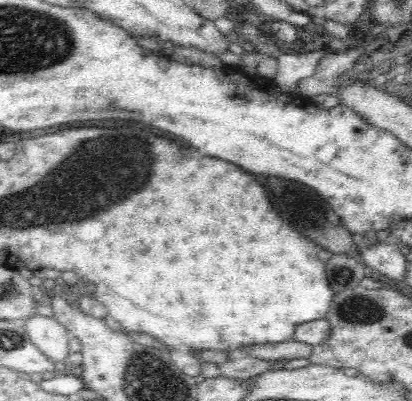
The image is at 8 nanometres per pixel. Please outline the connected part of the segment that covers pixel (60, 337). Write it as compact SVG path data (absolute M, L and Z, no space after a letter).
M44 312L27 321L23 327L33 346L54 364L56 371L61 371L71 354L67 329L56 319L45 316Z

